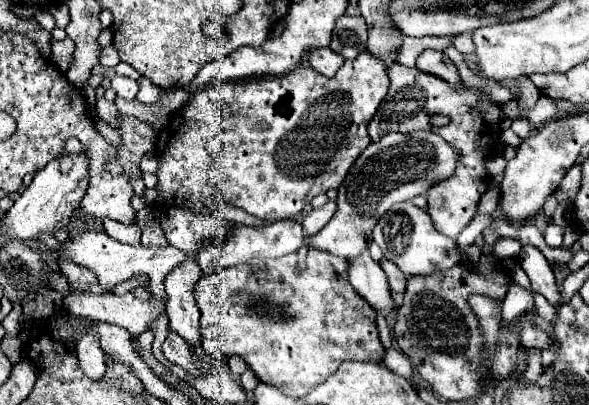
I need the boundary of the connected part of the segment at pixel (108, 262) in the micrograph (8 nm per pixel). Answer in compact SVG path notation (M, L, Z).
M83 232L75 240L69 240L59 248L59 258L71 258L75 264L89 268L91 272L97 274L99 284L105 288L113 288L115 284L121 284L135 274L147 274L149 282L151 282L151 294L165 296L163 280L165 280L167 272L171 272L175 266L183 264L187 260L187 254L171 244L157 246L157 248L129 246L129 244L121 244L121 242L113 240L105 232Z

